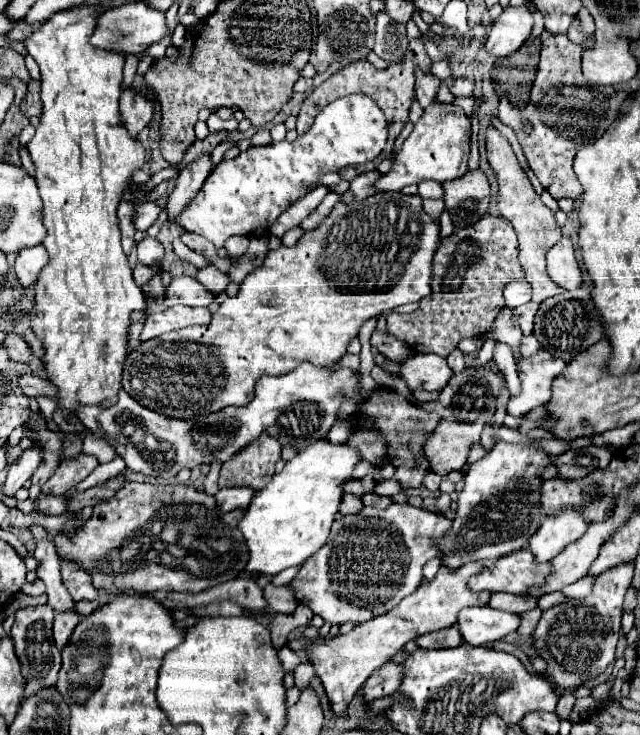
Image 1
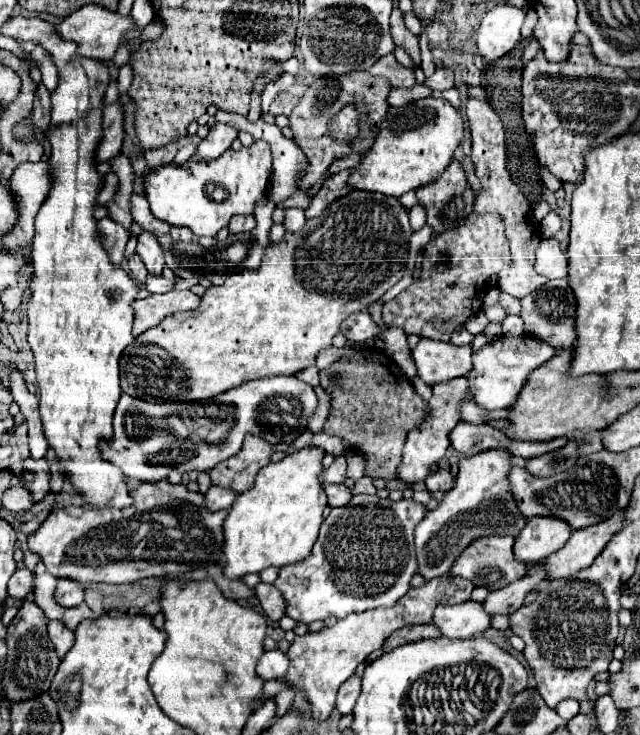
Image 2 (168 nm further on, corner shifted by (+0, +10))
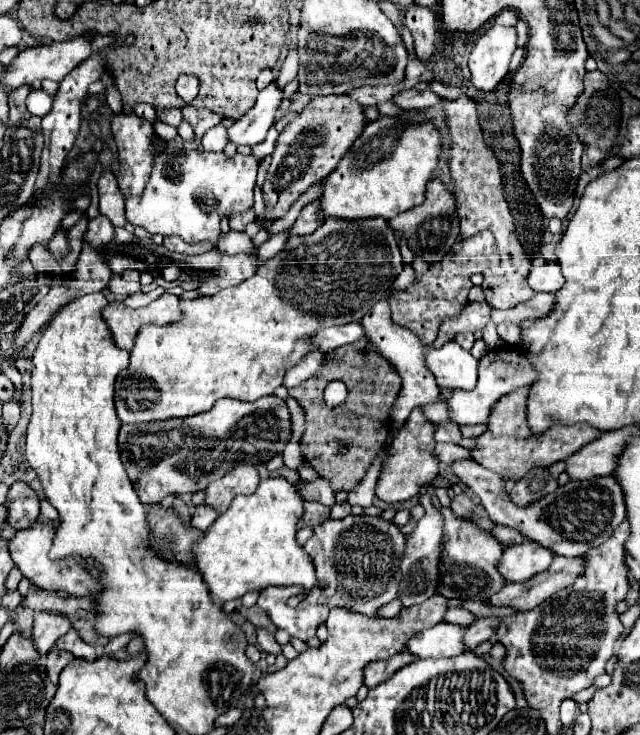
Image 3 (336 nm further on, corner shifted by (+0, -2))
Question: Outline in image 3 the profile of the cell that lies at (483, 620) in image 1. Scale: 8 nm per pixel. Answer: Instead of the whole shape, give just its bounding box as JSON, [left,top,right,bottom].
[406,622,464,658]

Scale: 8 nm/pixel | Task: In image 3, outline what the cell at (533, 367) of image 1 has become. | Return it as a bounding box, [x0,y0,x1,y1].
[448,350,536,424]

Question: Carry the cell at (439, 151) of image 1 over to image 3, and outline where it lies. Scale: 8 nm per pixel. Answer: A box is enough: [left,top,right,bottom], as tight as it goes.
[318,116,440,220]

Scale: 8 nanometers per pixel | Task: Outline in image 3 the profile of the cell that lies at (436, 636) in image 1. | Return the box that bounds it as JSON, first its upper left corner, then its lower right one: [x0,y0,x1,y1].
[364,652,416,690]

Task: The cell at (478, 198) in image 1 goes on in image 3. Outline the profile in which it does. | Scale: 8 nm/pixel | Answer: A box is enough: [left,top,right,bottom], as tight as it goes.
[388,178,460,262]

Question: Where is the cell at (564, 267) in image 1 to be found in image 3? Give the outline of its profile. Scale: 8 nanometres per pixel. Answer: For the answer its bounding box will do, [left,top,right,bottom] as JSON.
[528,262,564,292]

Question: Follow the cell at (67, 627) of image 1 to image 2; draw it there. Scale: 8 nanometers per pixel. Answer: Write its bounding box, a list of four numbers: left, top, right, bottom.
[48,620,74,658]

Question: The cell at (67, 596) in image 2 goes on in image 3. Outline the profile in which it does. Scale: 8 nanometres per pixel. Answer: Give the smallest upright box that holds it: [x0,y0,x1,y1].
[32,612,70,654]

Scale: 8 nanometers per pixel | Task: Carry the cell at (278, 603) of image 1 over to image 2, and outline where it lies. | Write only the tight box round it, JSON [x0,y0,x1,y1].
[256,582,286,622]

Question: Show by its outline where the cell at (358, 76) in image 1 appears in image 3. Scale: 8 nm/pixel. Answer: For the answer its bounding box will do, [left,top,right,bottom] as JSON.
[256,96,366,224]

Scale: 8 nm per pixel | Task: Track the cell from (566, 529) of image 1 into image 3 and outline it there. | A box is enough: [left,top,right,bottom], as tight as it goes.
[498,540,552,582]

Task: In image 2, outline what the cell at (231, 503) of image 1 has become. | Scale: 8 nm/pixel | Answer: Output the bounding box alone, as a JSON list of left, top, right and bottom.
[204,486,236,510]

